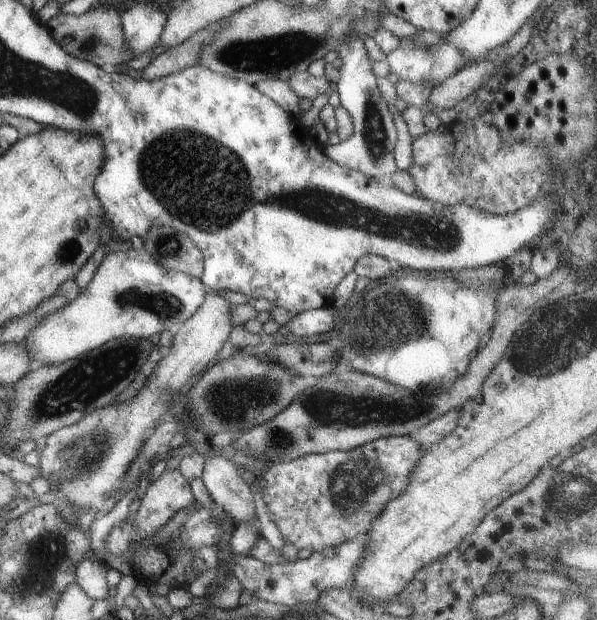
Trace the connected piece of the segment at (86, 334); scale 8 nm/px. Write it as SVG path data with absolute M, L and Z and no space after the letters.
M136 242L127 251L106 254L88 286L62 310L45 316L21 343L26 343L35 368L73 359L115 338L155 339L162 330L174 330L193 315L206 288L199 278L163 267Z

